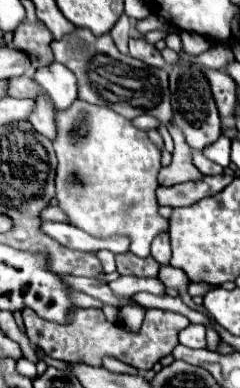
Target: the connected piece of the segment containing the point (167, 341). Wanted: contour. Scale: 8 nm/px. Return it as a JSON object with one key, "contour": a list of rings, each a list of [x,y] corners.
{"contour":[[[32,309],[22,311],[26,335],[32,345],[38,345],[40,349],[46,351],[46,355],[62,361],[84,361],[92,367],[102,365],[104,355],[112,355],[140,371],[152,369],[162,357],[170,355],[174,347],[178,345],[178,331],[190,325],[190,321],[172,311],[162,311],[162,309],[148,309],[140,333],[130,333],[122,325],[112,325],[106,321],[104,313],[100,309],[76,309],[72,313],[72,323],[70,325],[58,325],[40,319]]]}

